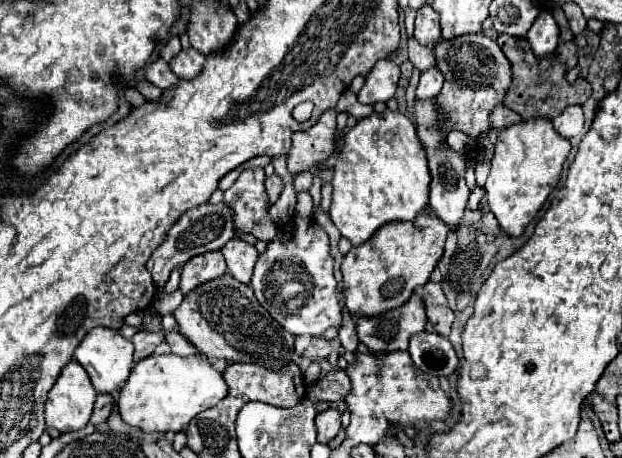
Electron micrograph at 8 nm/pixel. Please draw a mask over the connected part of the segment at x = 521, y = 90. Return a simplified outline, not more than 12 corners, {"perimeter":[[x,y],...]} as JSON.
{"perimeter":[[499,35],[513,65],[505,105],[553,119],[581,105],[591,85],[573,85],[555,55],[537,59],[527,39]]}

